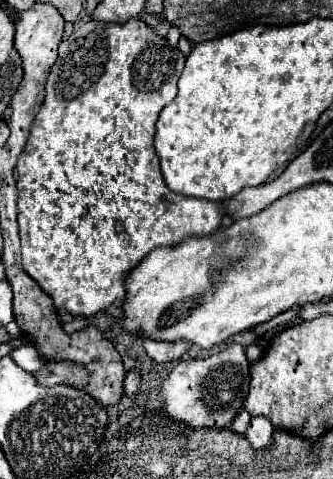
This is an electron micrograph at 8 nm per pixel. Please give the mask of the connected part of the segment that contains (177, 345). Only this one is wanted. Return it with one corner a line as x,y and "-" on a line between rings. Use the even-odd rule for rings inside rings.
145,339
145,349
149,353
151,359
155,359
157,363
169,363
179,359
185,351
187,351
187,343
185,341
155,341
155,339

